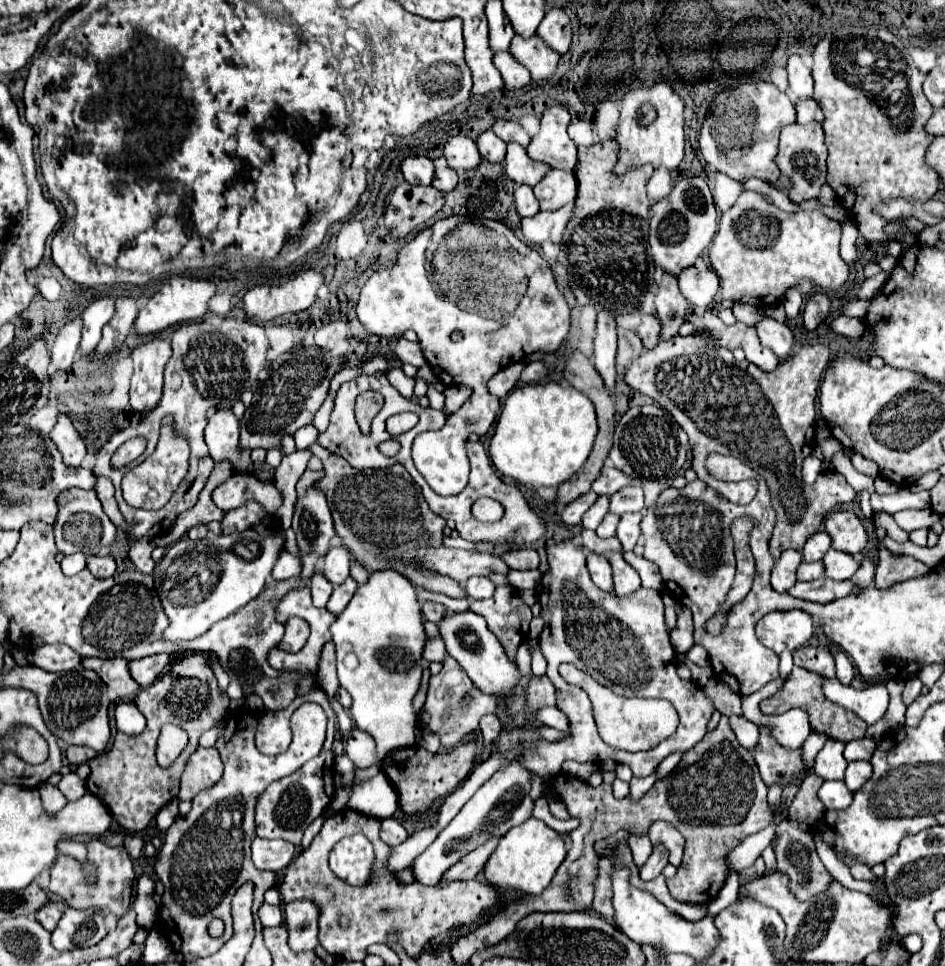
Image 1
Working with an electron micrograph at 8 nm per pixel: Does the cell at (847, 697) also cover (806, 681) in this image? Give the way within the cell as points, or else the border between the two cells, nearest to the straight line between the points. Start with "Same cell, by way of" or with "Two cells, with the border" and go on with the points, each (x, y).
Two cells, with the border (823, 678), (823, 692), (825, 696), (830, 701), (835, 702), (835, 704), (840, 704), (843, 708), (857, 714), (868, 725)

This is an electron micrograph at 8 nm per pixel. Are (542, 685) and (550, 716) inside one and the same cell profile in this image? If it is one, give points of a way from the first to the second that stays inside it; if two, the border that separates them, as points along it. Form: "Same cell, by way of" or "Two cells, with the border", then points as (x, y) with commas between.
Two cells, with the border (542, 725), (541, 723), (538, 723), (536, 721), (535, 717), (532, 715), (532, 711), (539, 709), (540, 707), (556, 706)

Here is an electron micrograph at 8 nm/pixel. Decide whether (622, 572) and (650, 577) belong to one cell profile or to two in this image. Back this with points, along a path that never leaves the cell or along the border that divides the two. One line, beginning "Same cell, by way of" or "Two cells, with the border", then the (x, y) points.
Two cells, with the border (623, 552), (624, 559), (639, 573), (641, 579), (641, 587)

